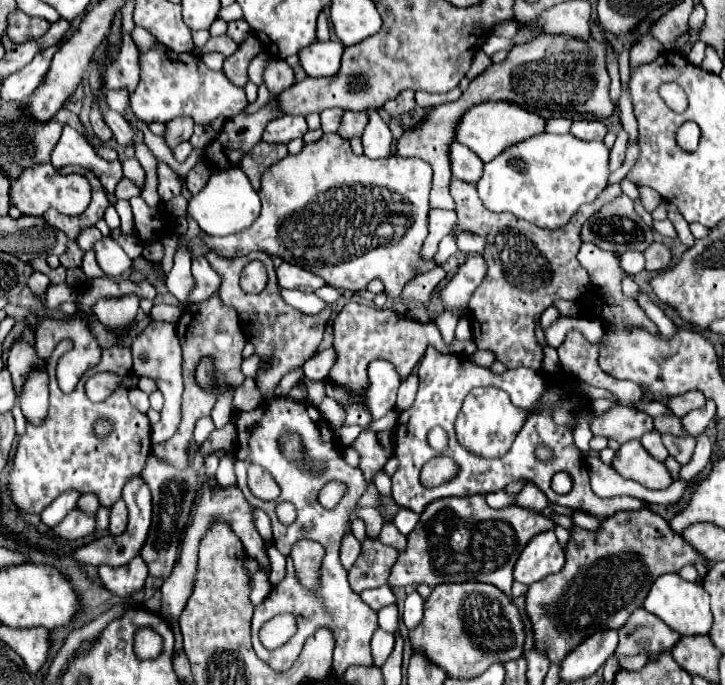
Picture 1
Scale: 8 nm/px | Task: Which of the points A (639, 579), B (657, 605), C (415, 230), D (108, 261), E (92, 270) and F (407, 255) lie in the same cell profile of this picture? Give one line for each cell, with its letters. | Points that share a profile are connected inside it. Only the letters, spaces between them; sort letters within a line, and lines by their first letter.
A
B
C F
D
E

